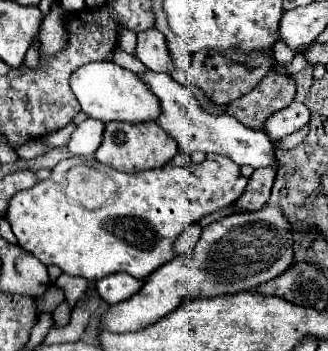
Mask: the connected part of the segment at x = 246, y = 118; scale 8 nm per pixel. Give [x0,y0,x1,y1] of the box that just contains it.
[225,71,295,129]

